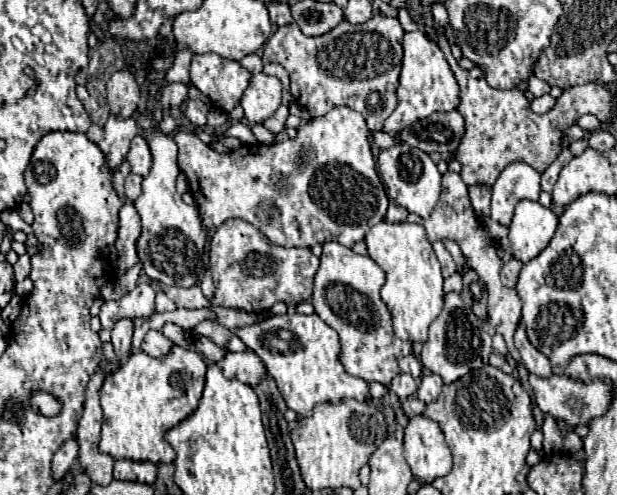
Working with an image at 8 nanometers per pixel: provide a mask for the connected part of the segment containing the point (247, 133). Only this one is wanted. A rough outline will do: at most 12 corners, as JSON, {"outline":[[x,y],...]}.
{"outline":[[241,122],[225,128],[223,136],[235,136],[243,144],[255,142],[249,126]]}

